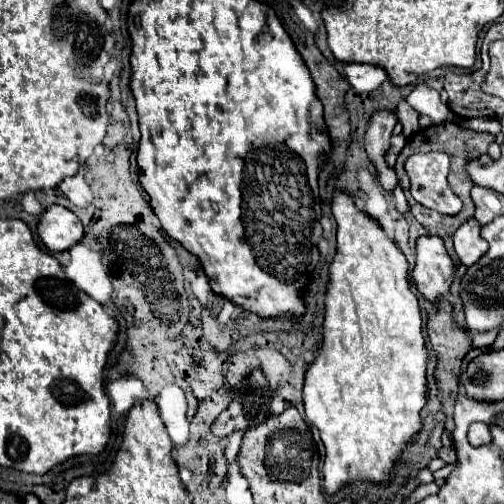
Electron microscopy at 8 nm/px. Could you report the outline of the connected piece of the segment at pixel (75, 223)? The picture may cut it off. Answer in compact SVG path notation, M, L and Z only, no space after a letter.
M51 205L45 209L37 231L51 253L67 251L83 239L83 225L79 217L61 205Z

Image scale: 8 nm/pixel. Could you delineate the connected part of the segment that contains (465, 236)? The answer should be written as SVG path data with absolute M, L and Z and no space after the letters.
M469 217L453 235L455 251L461 263L467 267L477 263L487 253L487 241L481 239L479 229L481 229L481 223L477 223L475 217Z

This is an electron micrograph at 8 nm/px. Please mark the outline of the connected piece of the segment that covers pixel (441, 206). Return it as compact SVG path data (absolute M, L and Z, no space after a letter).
M413 153L405 161L405 171L411 181L411 195L423 207L439 213L459 213L461 199L449 189L449 155L445 153Z

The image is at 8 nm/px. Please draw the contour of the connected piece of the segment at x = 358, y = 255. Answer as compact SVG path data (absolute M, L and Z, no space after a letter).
M335 191L333 197L333 215L337 219L337 255L331 263L331 275L327 283L327 299L325 299L325 321L323 321L323 347L315 361L307 367L305 373L305 387L303 387L303 401L305 401L305 415L307 419L319 429L319 437L325 445L325 461L323 461L323 487L327 495L335 495L341 487L351 485L355 481L363 483L389 483L393 477L393 465L399 463L403 451L409 447L409 443L421 433L423 429L423 419L421 419L421 409L427 405L427 345L423 339L423 329L421 329L421 311L419 311L419 301L415 293L409 289L409 265L405 255L399 251L399 247L385 235L385 231L369 219L361 209L355 207L353 199L349 193Z

